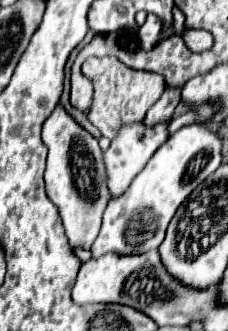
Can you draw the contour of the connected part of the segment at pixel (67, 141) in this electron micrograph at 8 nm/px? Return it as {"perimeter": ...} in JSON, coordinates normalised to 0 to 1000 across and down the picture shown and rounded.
{"perimeter":[[[250,317],[189,372],[189,432],[215,450],[215,486],[197,511],[206,595],[232,607],[276,662],[276,686],[311,746],[390,752],[434,704],[443,650],[478,607],[478,577],[461,559],[461,498],[425,420],[364,396],[320,366],[320,353],[303,353],[285,329]]]}

